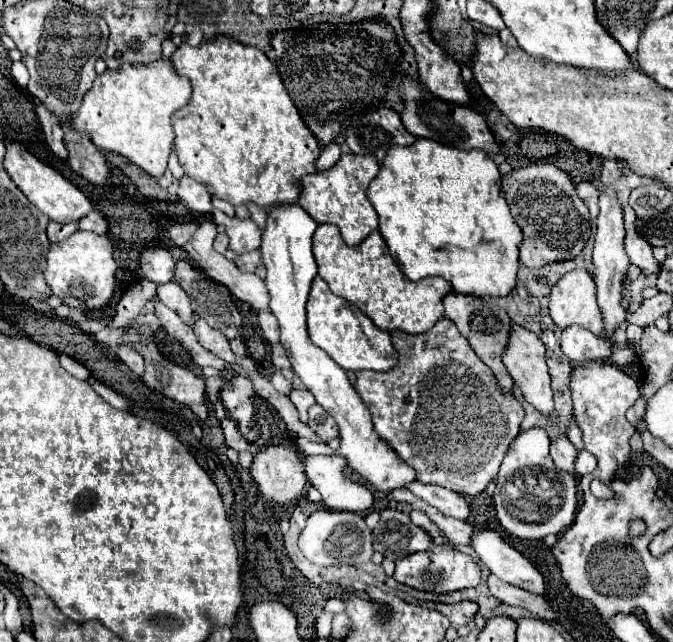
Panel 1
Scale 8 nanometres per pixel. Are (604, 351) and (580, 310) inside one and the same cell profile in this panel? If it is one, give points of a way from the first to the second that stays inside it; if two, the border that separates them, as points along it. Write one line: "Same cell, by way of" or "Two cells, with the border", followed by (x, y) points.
Two cells, with the border (563, 329), (568, 328), (568, 326), (578, 325), (596, 336), (606, 337)

